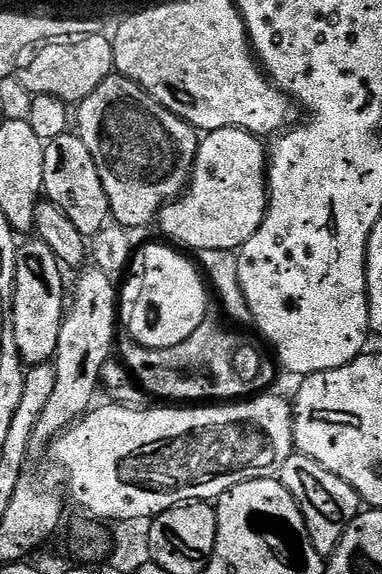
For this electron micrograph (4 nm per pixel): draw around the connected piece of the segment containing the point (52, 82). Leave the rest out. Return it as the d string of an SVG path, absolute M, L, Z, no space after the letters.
M97 34L81 36L71 42L49 42L37 47L23 61L18 77L32 96L53 96L69 102L79 102L94 94L104 79L113 75L115 66L111 39L107 35L104 37L103 34Z

